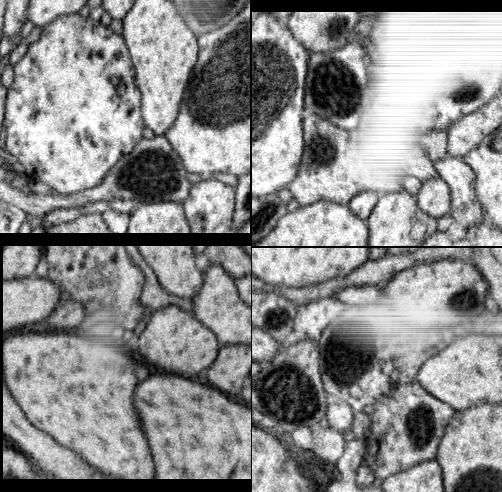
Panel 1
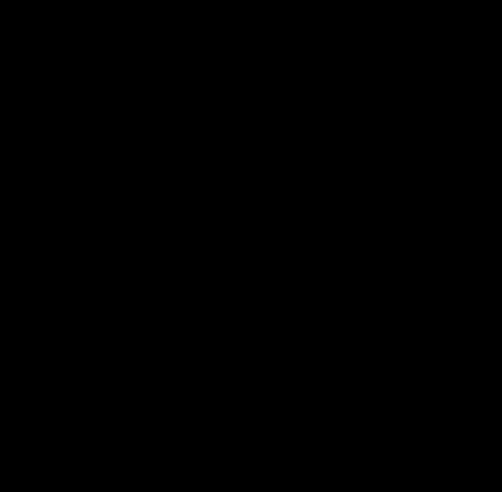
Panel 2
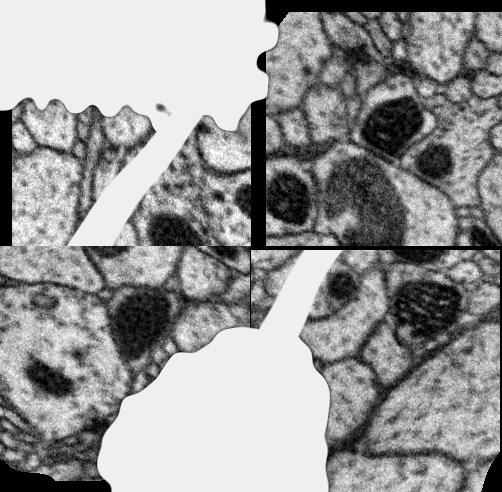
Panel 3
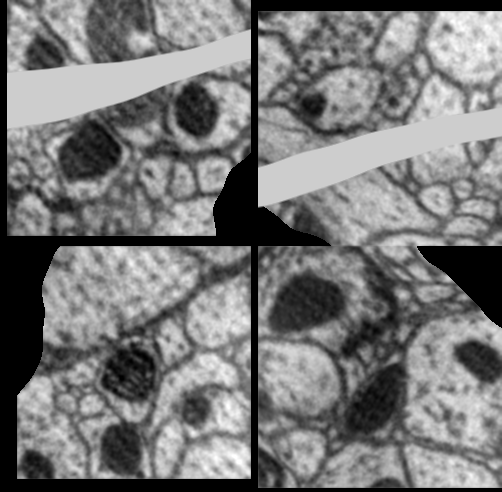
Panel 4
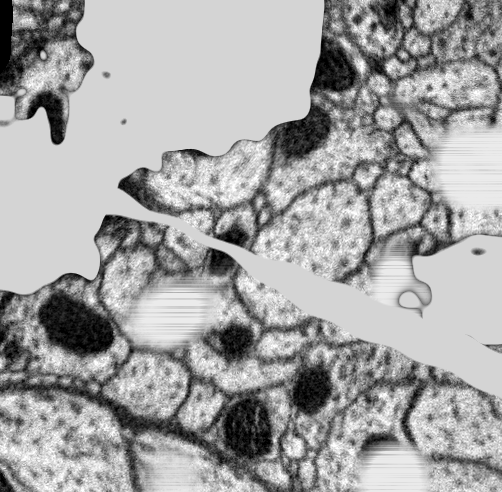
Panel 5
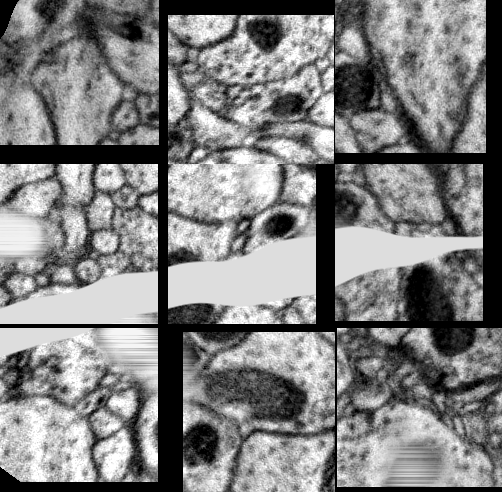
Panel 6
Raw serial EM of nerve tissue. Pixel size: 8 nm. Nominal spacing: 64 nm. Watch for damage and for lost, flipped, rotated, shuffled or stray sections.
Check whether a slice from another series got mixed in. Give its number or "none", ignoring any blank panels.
none

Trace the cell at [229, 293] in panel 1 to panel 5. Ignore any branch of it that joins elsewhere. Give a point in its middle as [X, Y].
[235, 378]

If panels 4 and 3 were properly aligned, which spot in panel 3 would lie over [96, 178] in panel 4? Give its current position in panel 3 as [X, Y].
[381, 109]

